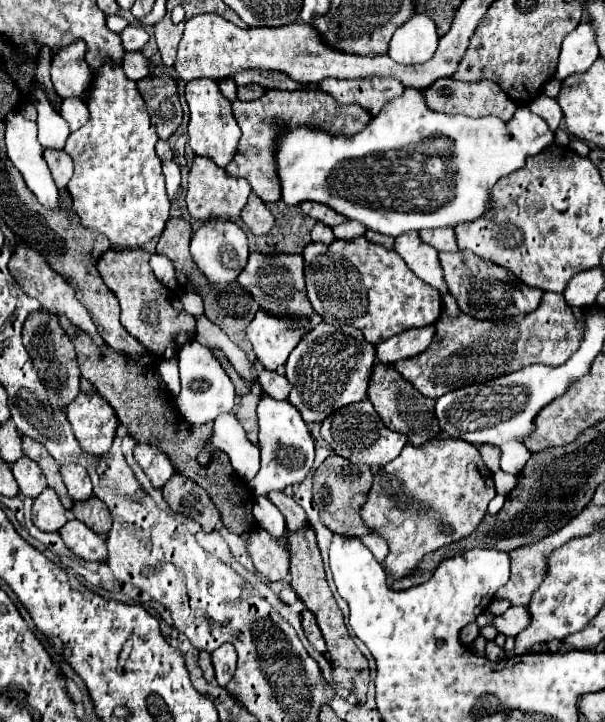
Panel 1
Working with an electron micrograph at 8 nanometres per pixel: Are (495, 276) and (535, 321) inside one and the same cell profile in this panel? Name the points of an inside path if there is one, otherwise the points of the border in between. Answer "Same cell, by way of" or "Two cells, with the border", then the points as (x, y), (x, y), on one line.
Two cells, with the border (462, 312), (475, 319), (482, 320), (526, 315), (531, 313), (531, 311), (535, 311), (541, 304), (544, 292)

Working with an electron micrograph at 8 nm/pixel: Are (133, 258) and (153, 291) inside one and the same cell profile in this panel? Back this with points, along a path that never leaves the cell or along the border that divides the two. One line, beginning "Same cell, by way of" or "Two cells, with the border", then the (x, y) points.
Same cell, by way of (142, 284)

